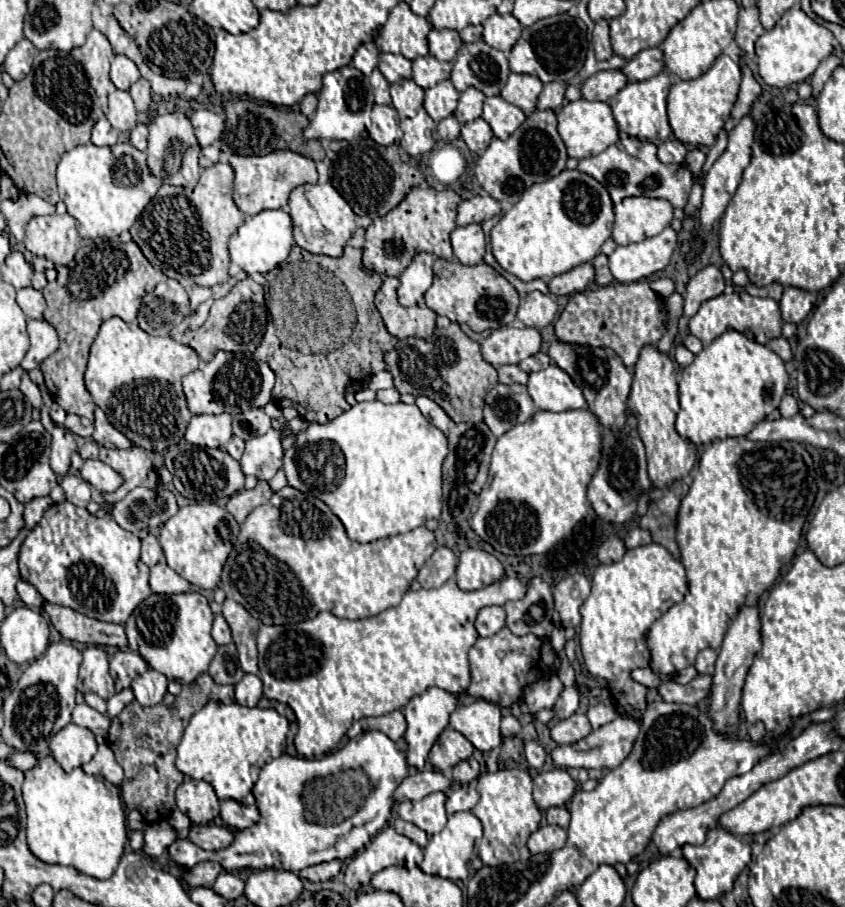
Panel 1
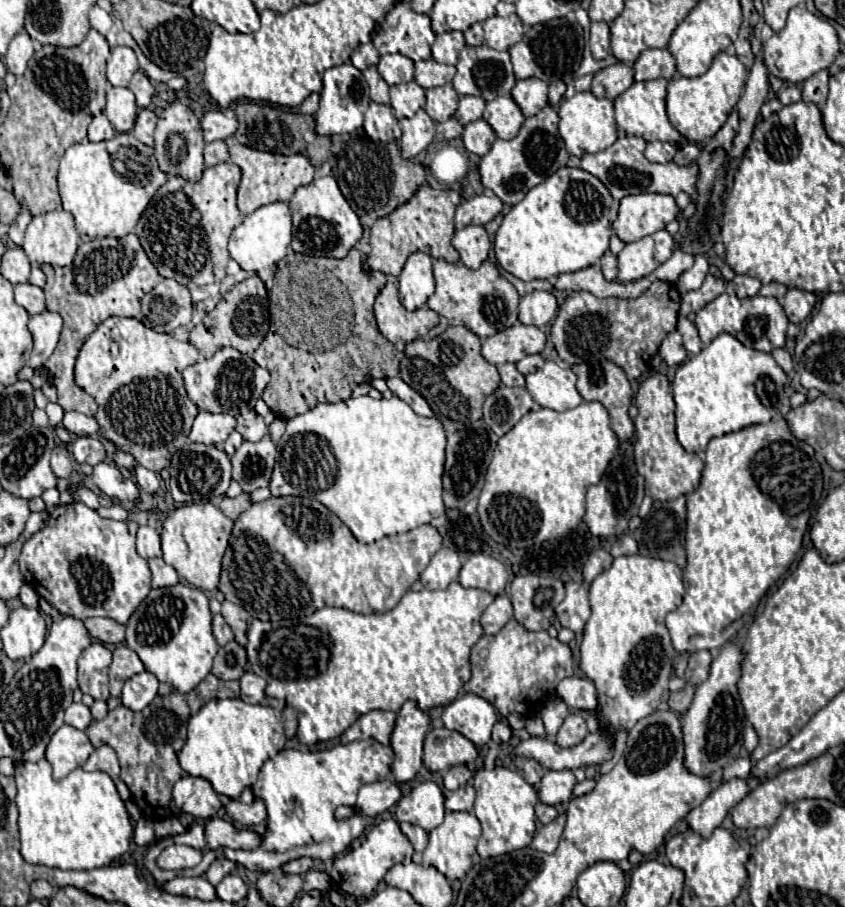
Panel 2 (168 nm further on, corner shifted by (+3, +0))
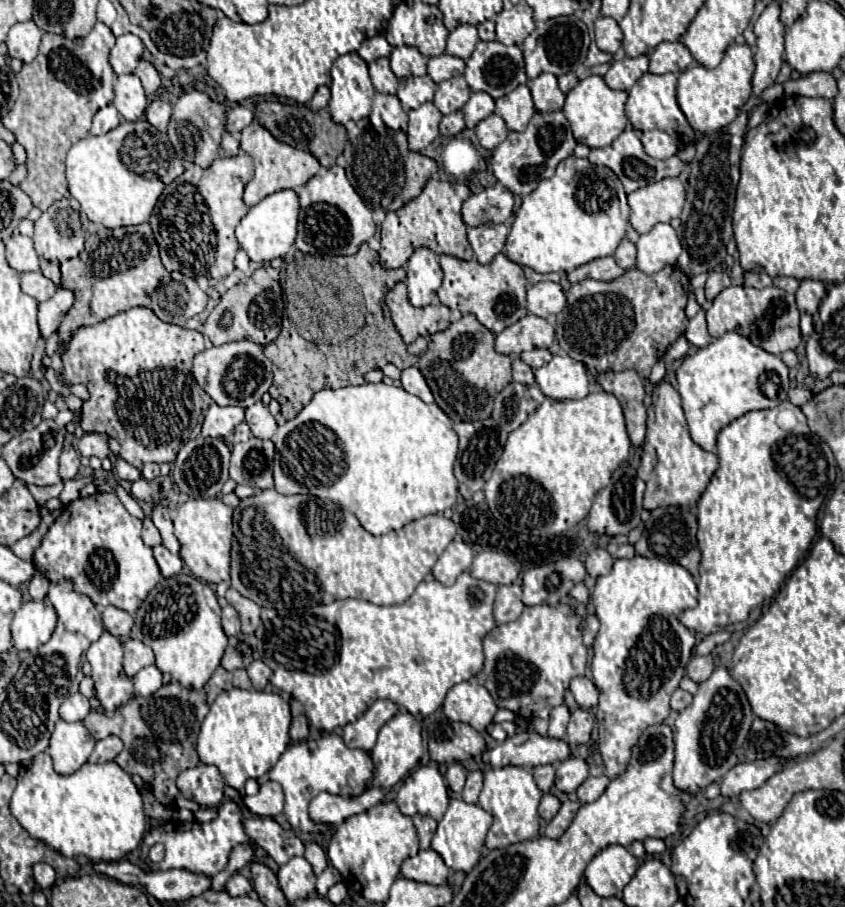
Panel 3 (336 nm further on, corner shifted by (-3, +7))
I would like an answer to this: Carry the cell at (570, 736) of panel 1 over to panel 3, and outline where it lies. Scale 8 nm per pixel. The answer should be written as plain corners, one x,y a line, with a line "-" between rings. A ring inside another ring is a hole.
577,709
571,713
569,725
567,725
567,737
565,741
571,747
579,747
579,745
587,745
591,739
591,731
595,727
595,715
591,711
585,709

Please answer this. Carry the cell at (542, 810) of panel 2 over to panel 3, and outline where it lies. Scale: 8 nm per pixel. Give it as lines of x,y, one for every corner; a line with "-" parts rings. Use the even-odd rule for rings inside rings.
547,793
547,795
543,795
543,799
541,799
541,803
539,803
539,815
541,815
545,821
551,821
551,819
557,815
559,807
561,807
559,799
557,799
555,795

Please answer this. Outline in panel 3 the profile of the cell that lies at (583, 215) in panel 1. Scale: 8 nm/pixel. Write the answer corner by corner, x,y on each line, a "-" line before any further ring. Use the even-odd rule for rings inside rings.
567,157
557,165
551,179
543,179
533,193
523,197
505,243
505,253
511,261
527,265
537,273
569,273
593,259
613,255
627,227
615,185
601,177
587,159
579,163
577,157

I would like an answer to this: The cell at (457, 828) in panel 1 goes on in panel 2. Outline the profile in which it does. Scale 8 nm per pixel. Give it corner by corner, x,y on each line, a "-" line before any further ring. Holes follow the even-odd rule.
445,812
441,826
429,832
427,848
423,852
423,866
435,866
447,880
461,880
471,870
471,856
475,854
477,840
481,836
479,820
469,812

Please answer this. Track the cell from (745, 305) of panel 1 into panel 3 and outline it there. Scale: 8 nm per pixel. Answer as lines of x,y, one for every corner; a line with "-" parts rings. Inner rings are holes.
727,287
723,289
707,309
707,325
713,337
721,337
725,331
737,331
753,341
753,345
765,349
767,353
781,355
783,351
795,349
801,343
799,329
799,309
795,297
779,287

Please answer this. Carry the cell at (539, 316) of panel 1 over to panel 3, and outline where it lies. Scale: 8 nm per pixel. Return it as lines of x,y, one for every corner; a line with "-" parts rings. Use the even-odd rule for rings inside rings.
541,281
527,289
527,311
539,317
557,315
565,307
565,293
559,283

